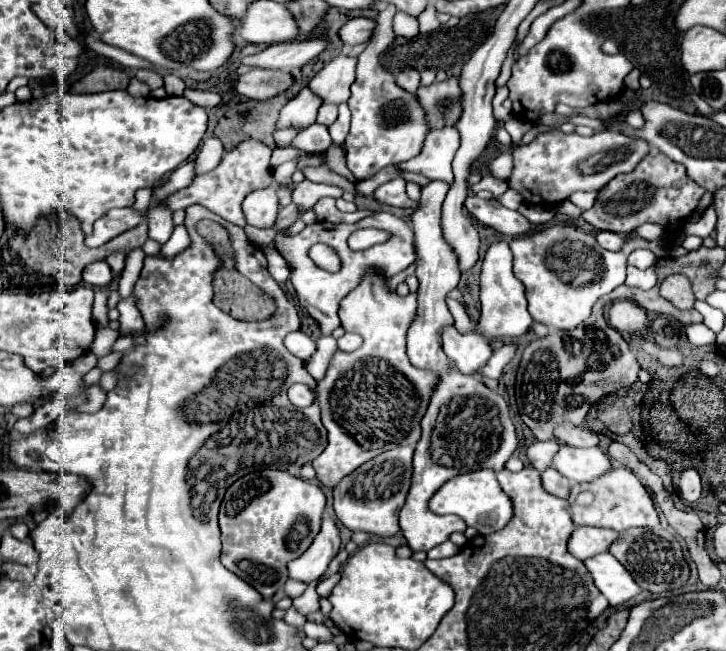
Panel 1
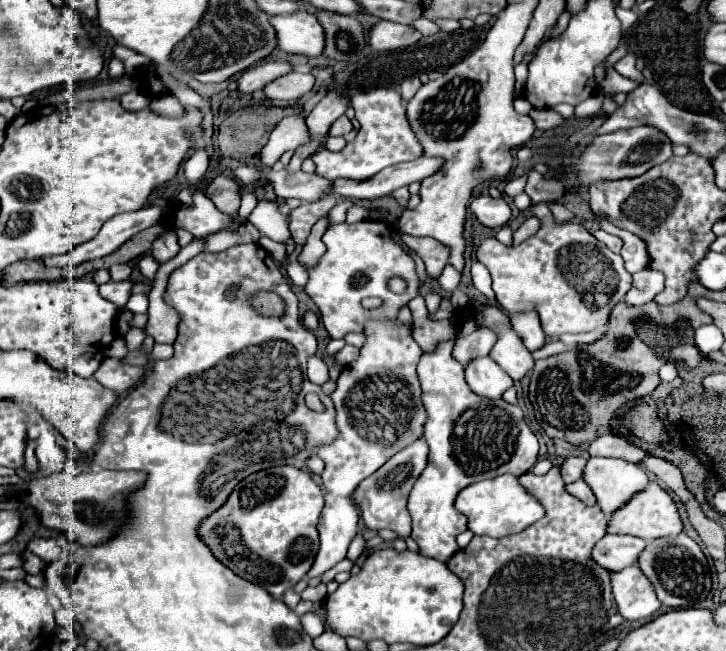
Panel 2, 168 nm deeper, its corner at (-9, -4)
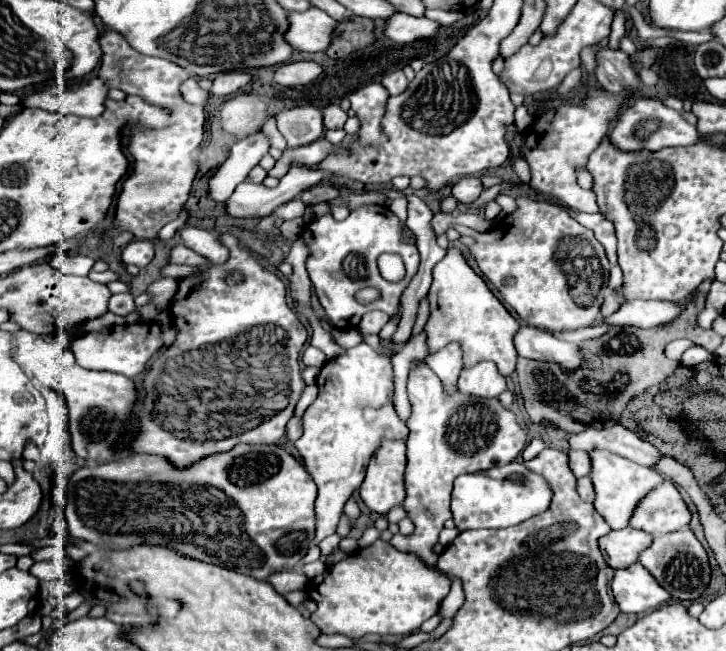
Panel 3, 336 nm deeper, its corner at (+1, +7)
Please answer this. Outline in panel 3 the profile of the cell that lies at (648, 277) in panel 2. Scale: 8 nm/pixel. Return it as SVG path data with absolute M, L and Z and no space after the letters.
M618 290L616 294L608 294L606 300L604 300L604 304L602 304L602 308L600 308L600 316L602 316L602 318L608 318L610 314L614 314L614 312L620 308L622 302L624 302L622 290Z

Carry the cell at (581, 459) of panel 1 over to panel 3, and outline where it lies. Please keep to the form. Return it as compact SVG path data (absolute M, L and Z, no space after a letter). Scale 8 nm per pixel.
M594 450L590 452L592 458L592 482L596 488L596 502L594 506L598 508L600 516L610 524L612 530L622 530L628 526L628 520L638 504L638 500L642 500L642 496L646 496L650 490L654 490L658 484L662 484L666 478L652 470L652 468L644 468L640 464L634 464L618 454L606 452L606 450Z

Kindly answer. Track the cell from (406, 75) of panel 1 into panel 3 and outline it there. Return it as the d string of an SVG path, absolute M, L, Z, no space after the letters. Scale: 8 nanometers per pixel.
M396 70L392 74L388 74L384 80L382 80L382 86L386 86L388 94L402 94L408 86L408 80L404 76L402 70Z

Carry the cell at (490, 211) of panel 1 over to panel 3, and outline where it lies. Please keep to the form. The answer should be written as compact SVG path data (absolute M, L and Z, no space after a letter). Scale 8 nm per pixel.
M464 176L452 184L452 194L458 202L468 204L474 202L482 192L482 182L476 176Z

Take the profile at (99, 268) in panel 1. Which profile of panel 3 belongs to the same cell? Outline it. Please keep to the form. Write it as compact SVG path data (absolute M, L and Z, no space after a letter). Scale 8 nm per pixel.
M56 252L50 258L50 264L60 270L62 274L74 274L74 276L86 276L94 264L92 258L80 256L80 254L66 254L66 252Z

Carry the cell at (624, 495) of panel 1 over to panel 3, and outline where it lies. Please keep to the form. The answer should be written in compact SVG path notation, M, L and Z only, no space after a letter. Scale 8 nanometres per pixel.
M666 480L640 500L630 526L648 534L666 534L676 532L678 528L688 528L690 518L692 514L680 492L670 480Z

